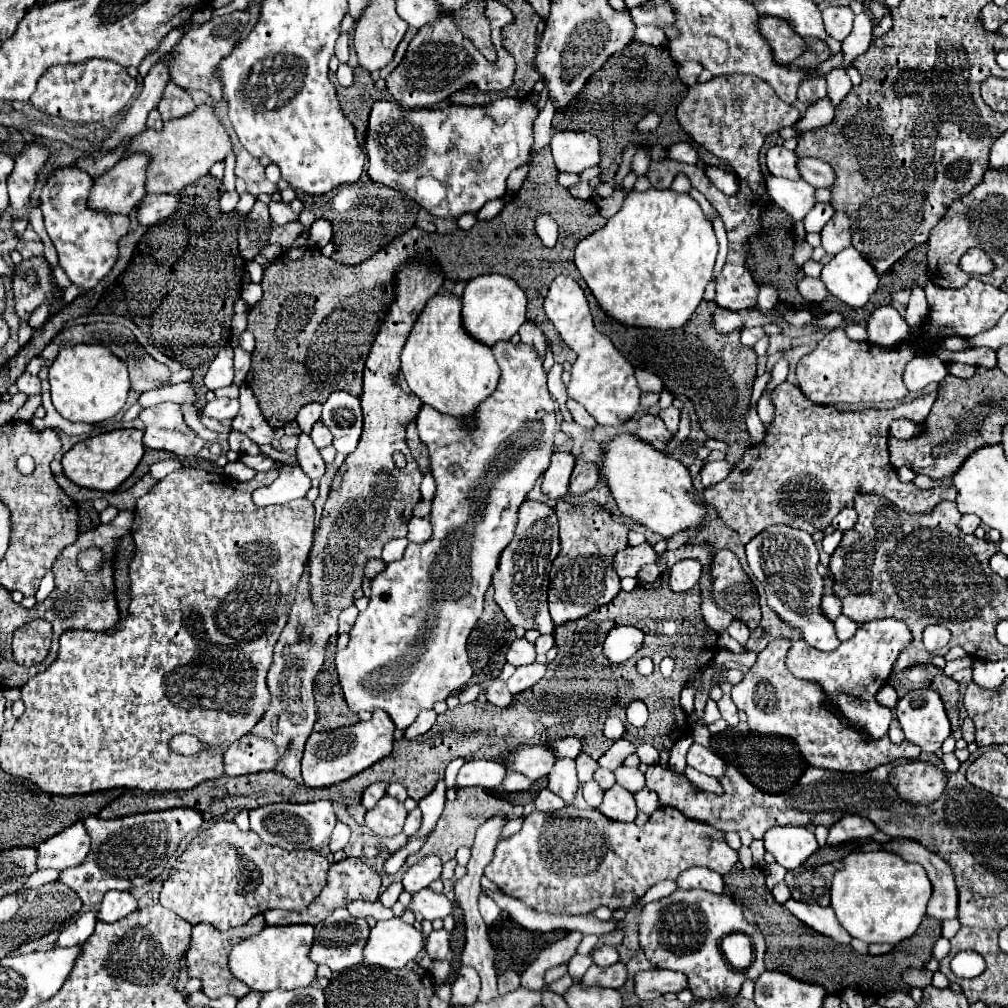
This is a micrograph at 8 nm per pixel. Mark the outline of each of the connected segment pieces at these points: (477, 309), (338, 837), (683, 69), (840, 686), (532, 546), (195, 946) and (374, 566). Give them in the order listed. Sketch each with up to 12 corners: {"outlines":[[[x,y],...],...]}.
{"outlines":[[[475,277],[463,293],[465,329],[485,345],[527,319],[511,277]],[[339,823],[331,835],[329,849],[333,853],[345,849],[349,827]],[[693,61],[679,63],[679,79],[697,83],[703,67]],[[877,619],[827,653],[793,641],[789,669],[817,681],[873,739],[893,713],[875,701],[913,641]],[[523,501],[493,573],[511,625],[553,633],[555,509]],[[263,915],[219,931],[193,927],[187,951],[191,977],[209,999],[251,991],[233,977],[227,957],[235,943],[265,927]],[[369,559],[361,585],[369,597],[369,583],[385,569],[383,559]]]}

